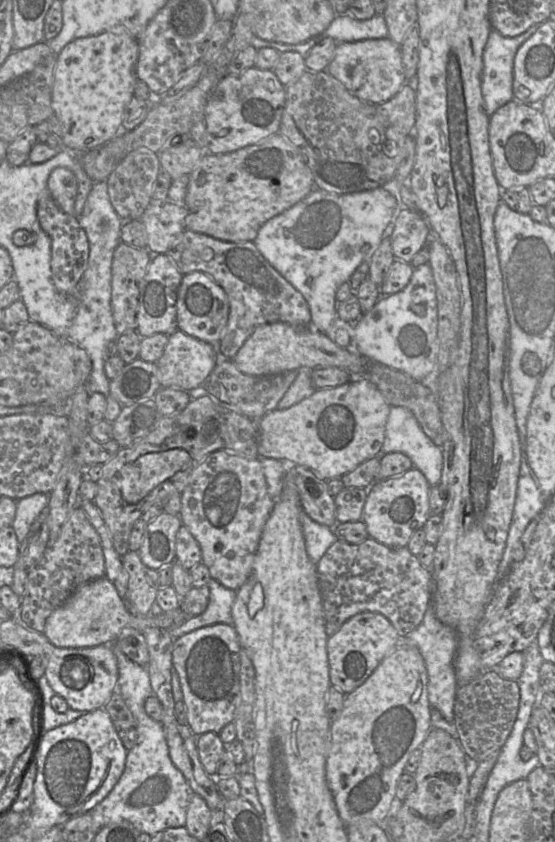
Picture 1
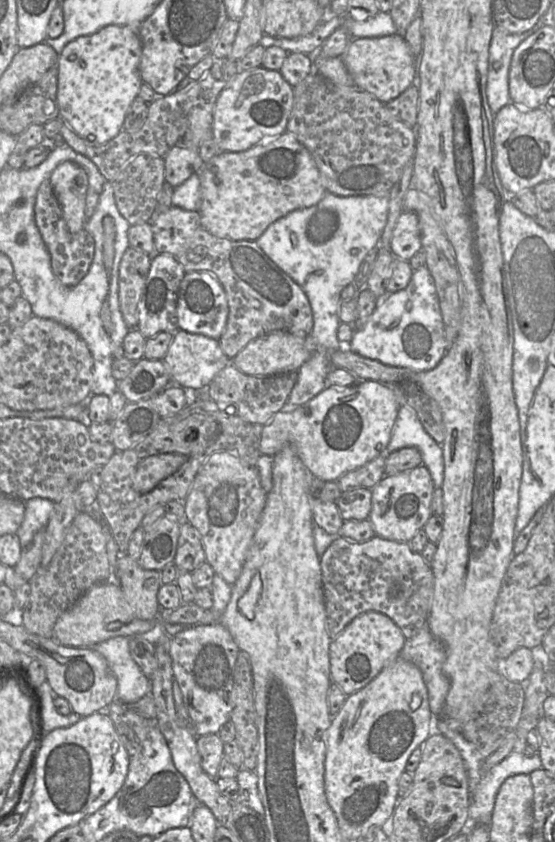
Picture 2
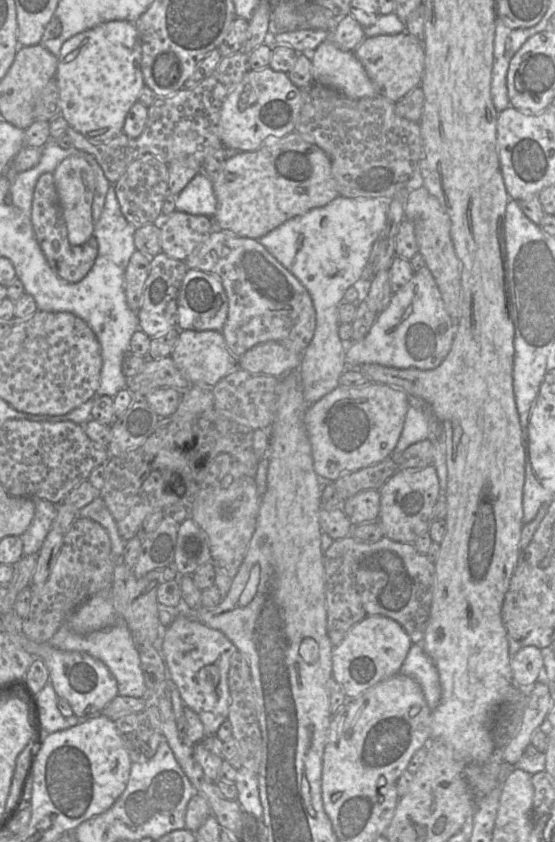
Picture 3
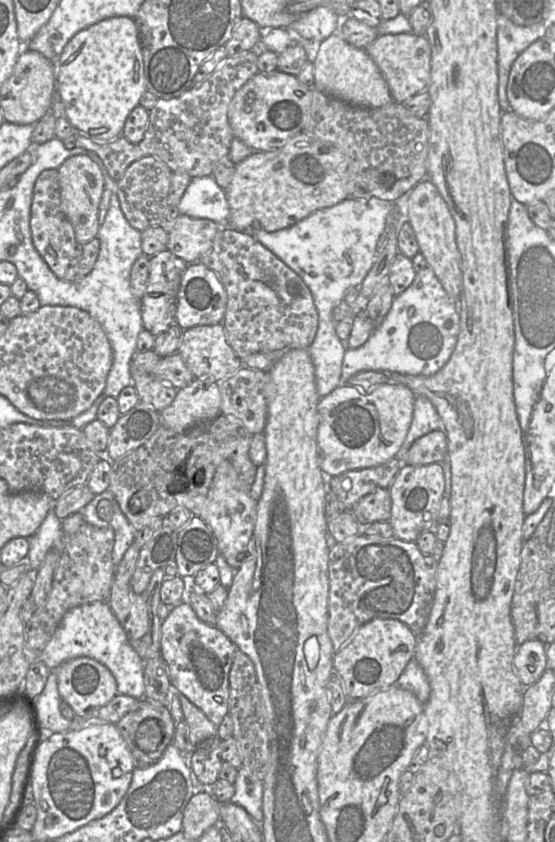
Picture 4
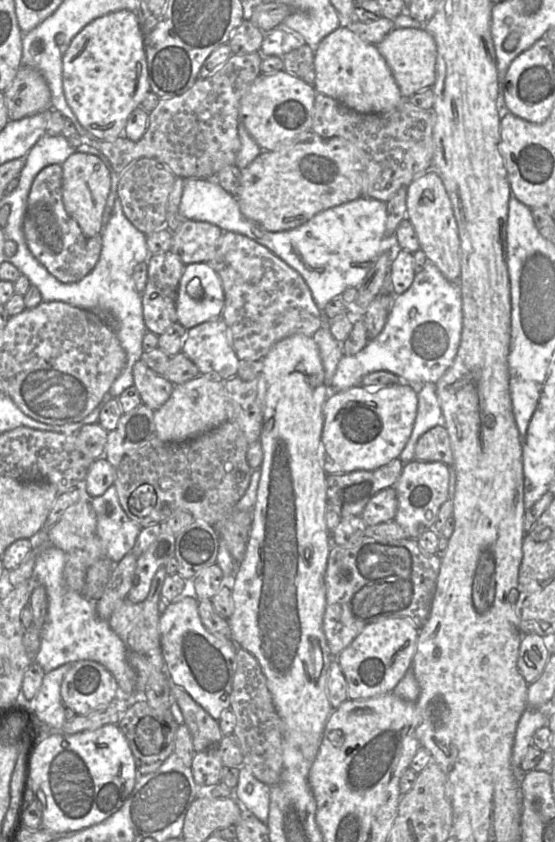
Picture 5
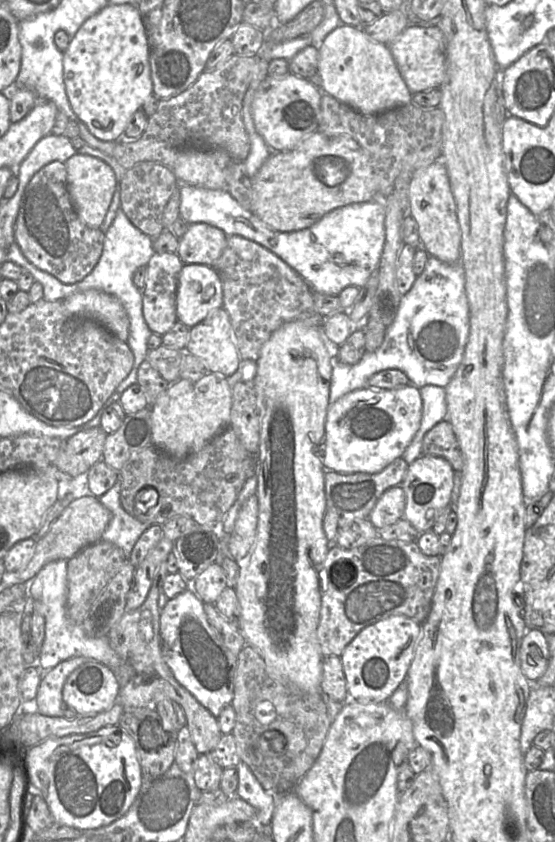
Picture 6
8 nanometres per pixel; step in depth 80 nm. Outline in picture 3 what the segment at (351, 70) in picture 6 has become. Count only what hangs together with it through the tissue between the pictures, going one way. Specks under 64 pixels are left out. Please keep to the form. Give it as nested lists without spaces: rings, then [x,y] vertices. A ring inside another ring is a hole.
[[[330,38],[315,49],[311,63],[313,81],[336,89],[348,98],[379,95],[354,52],[340,50]]]

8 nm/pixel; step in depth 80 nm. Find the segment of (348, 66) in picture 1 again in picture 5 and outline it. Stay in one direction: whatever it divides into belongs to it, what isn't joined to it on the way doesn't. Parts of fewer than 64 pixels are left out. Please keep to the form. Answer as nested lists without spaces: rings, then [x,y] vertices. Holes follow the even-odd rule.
[[[394,28],[379,44],[379,53],[388,64],[404,100],[425,89],[431,89],[436,80],[437,46],[434,38],[420,28]]]

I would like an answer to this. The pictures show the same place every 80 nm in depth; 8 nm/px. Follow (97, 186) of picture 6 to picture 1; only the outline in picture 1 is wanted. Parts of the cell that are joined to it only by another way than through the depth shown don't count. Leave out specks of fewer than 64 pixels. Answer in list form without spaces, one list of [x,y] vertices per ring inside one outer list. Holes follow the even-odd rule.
[[[64,167],[55,168],[48,179],[48,190],[65,213],[74,215],[78,180],[71,170]]]

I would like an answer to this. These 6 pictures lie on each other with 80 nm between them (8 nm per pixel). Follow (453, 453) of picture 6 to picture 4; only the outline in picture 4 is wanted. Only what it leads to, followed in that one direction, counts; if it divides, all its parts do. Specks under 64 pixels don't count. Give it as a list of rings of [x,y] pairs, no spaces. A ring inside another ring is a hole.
[[[443,429],[418,438],[408,451],[405,463],[420,466],[447,460],[448,440]]]

